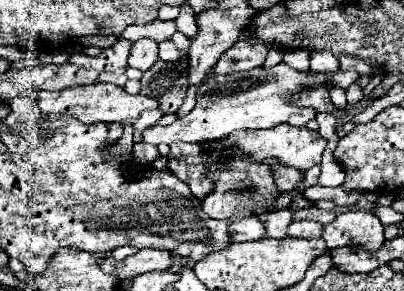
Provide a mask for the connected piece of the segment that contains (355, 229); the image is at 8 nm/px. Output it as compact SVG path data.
M356 209L340 213L330 225L324 225L322 239L328 249L356 245L368 253L376 253L384 243L384 227L374 213Z

